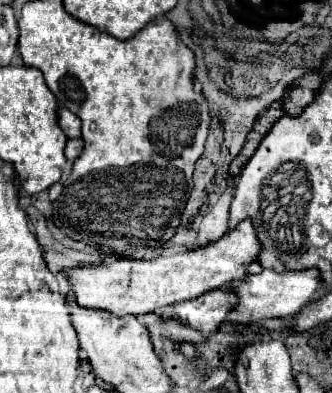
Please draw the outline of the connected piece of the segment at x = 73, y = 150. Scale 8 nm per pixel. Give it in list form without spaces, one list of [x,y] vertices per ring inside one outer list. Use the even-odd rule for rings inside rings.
[[[67,139],[67,145],[65,145],[65,157],[67,157],[69,161],[75,161],[81,149],[83,149],[83,141],[81,141],[81,139]]]

